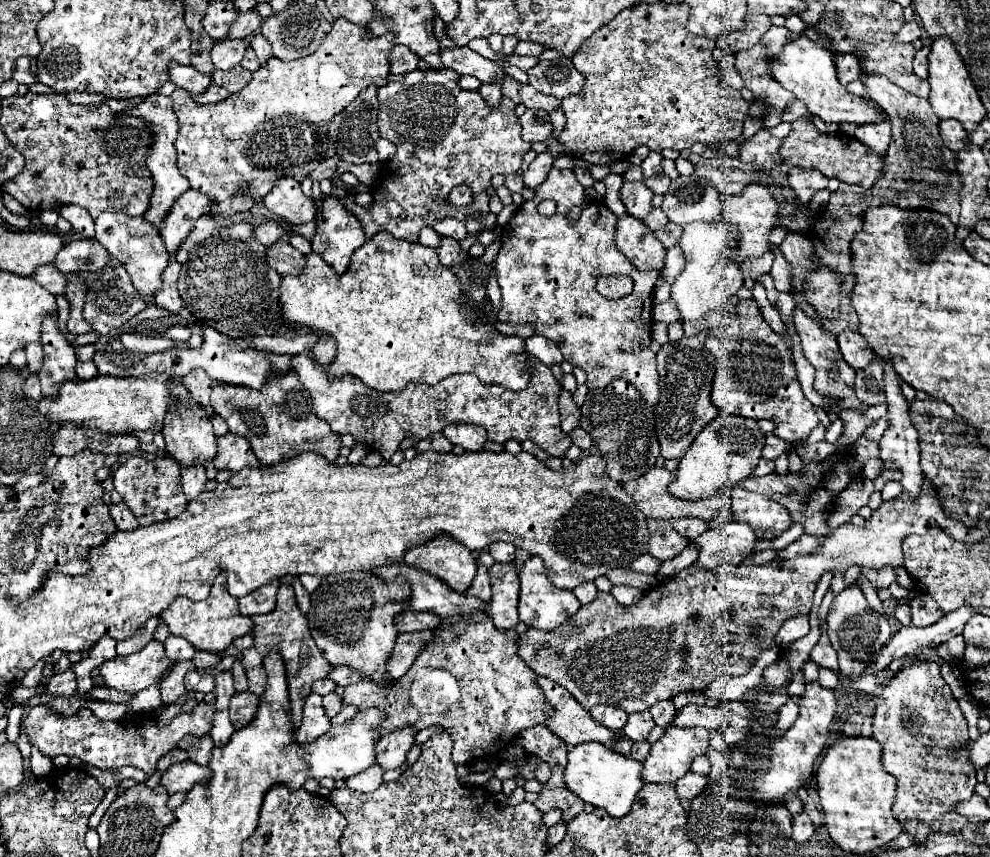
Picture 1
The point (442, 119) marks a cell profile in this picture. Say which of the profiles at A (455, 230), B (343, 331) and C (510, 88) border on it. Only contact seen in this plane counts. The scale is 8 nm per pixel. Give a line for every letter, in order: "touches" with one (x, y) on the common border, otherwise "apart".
A: touches (449, 216)
B: touches (392, 236)
C: touches (510, 99)

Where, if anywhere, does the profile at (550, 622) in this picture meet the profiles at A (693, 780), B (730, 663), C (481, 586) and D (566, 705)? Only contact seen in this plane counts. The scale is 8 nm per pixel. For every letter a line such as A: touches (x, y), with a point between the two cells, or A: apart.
A: apart
B: touches (558, 625)
C: apart
D: apart

